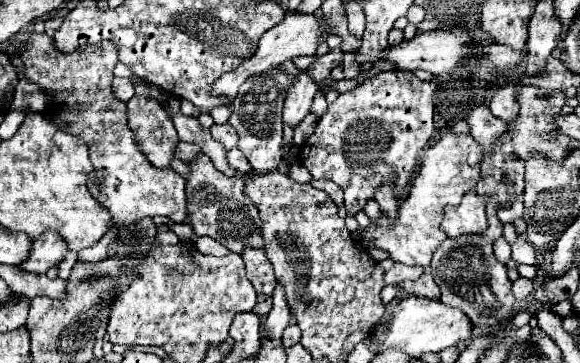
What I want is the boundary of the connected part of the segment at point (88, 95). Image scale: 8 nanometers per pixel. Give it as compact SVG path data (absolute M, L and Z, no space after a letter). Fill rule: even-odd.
M32 33L30 41L28 41L28 49L20 55L24 59L24 75L28 81L38 83L40 87L46 89L46 101L48 101L48 111L46 117L54 119L60 127L64 127L64 131L78 135L86 141L88 149L90 149L90 161L94 163L96 171L100 171L98 177L98 187L90 185L90 193L94 195L96 201L102 203L102 207L106 207L110 211L112 223L114 225L128 225L128 223L136 223L144 217L168 217L174 223L184 223L188 217L188 209L186 209L186 179L182 175L178 175L174 169L156 169L136 147L134 137L130 127L126 125L126 105L116 101L112 97L112 79L114 79L114 67L118 63L118 53L114 43L108 41L100 41L96 45L84 45L78 47L74 53L62 53L56 51L56 47L52 45L52 39L42 33Z

